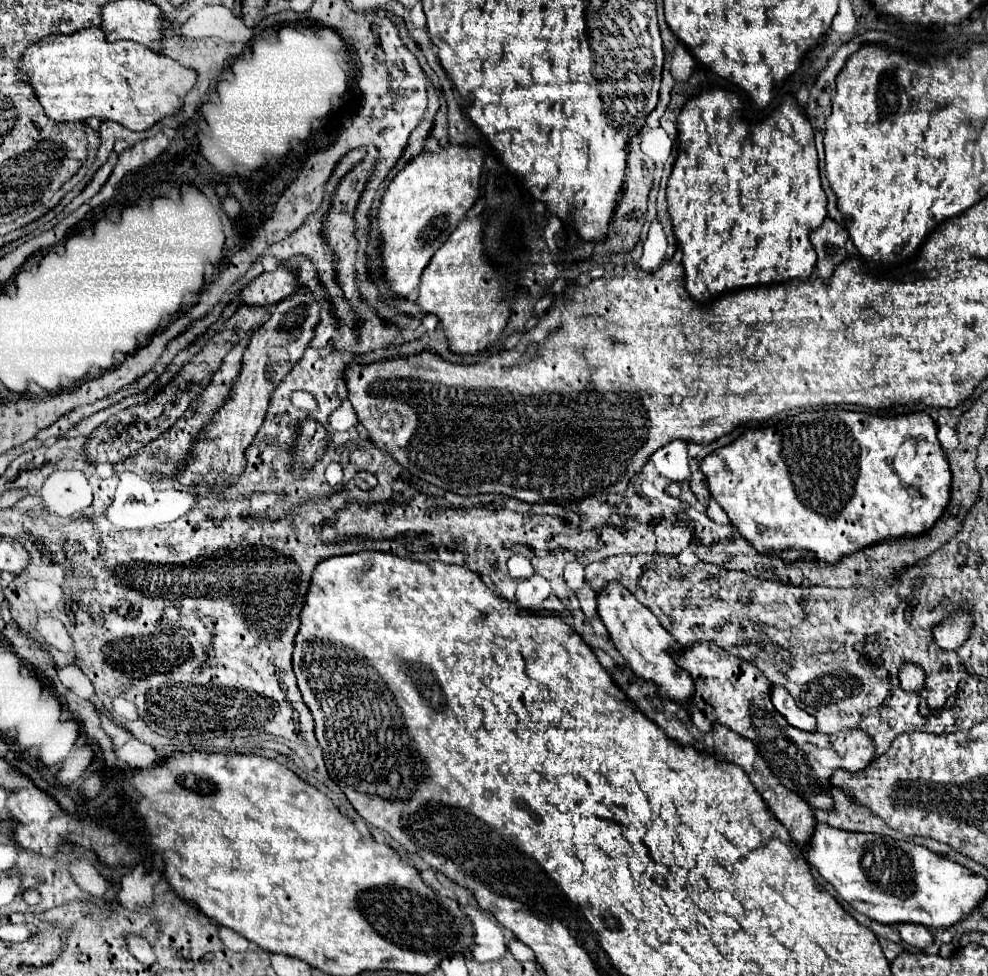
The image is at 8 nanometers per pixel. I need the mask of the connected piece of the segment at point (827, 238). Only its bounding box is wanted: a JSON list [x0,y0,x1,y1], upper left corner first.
[811,217,847,279]

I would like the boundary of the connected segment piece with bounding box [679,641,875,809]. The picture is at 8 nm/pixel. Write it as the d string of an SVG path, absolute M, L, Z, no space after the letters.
M695 643L691 649L683 649L679 655L679 667L691 671L695 679L695 703L689 705L691 721L703 733L709 733L715 723L729 727L731 731L751 739L765 759L767 767L781 779L781 783L795 795L803 797L811 807L833 809L831 777L835 769L849 773L863 771L875 759L875 747L863 731L839 731L839 735L805 733L791 727L771 703L771 683L751 663L743 663L727 651L715 647L715 643Z

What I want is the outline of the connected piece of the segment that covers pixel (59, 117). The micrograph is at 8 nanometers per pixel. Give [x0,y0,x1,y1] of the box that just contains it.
[17,27,197,131]

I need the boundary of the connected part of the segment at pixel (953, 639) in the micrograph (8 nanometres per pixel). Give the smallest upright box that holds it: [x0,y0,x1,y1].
[935,613,971,649]

